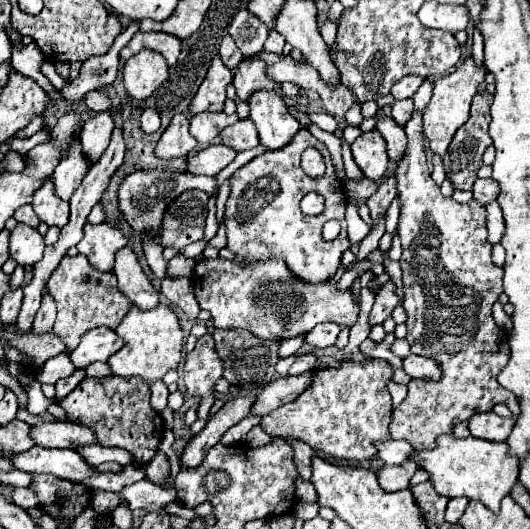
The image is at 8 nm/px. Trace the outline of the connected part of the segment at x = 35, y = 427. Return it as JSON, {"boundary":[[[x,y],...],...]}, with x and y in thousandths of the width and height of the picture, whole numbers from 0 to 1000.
{"boundary":[[[38,771],[30,783],[34,794],[57,805],[57,824],[68,843],[83,847],[143,847],[158,839],[181,839],[177,820],[151,802],[136,798],[94,798],[79,786],[60,786],[53,775]]]}

